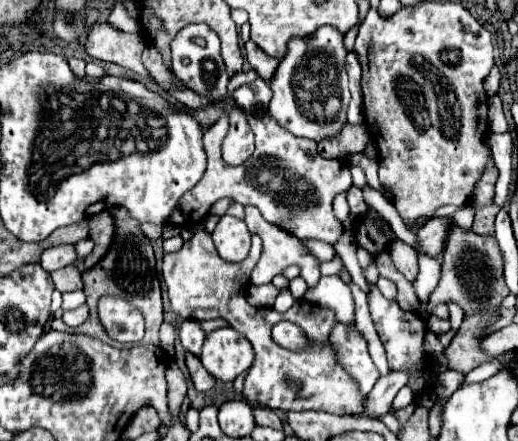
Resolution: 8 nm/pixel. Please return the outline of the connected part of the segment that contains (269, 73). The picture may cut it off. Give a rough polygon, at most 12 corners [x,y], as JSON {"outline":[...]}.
{"outline":[[253,41],[245,55],[261,79],[269,81],[279,59],[265,55]]}

